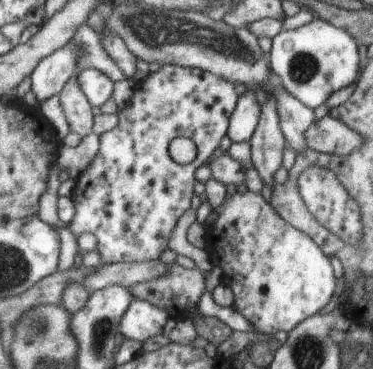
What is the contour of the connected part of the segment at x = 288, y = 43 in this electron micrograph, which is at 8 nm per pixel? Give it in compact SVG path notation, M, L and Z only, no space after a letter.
M317 17L306 25L274 35L267 54L275 81L309 109L321 105L339 87L348 86L357 75L357 47L351 35Z

